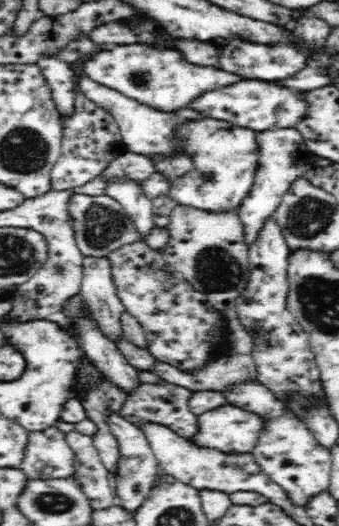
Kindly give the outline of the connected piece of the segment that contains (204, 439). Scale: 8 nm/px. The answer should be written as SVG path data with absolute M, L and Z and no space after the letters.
M223 405L197 416L197 433L189 441L201 447L216 449L223 453L250 453L258 442L264 421L260 415L239 409L233 405Z

